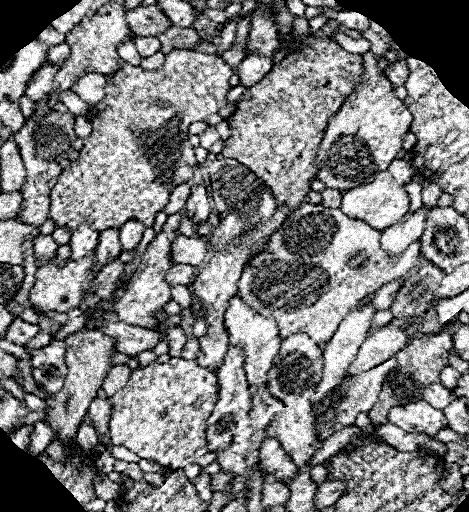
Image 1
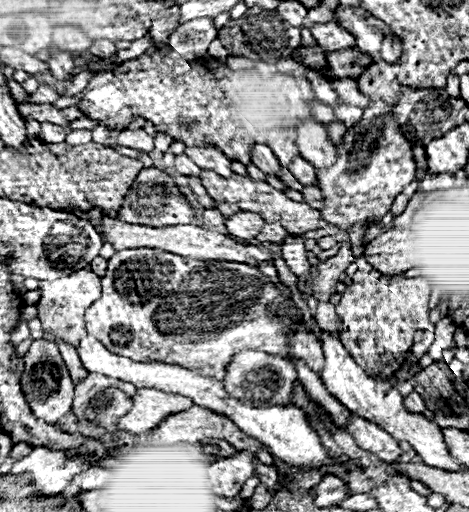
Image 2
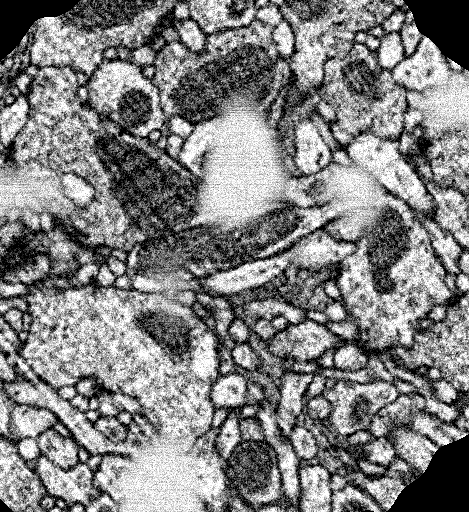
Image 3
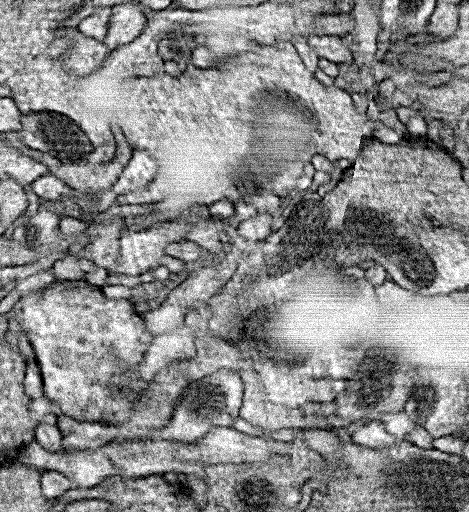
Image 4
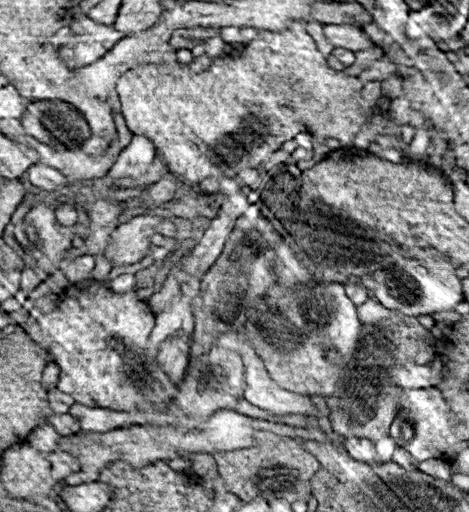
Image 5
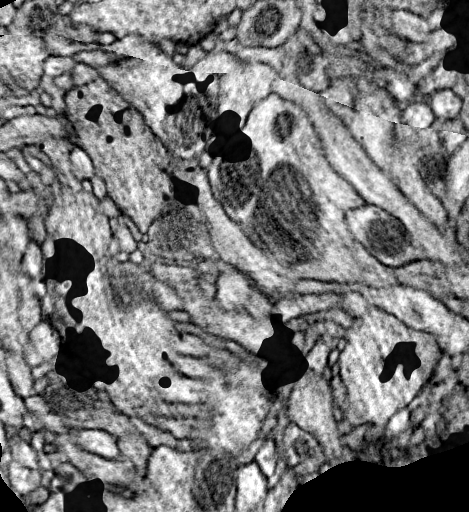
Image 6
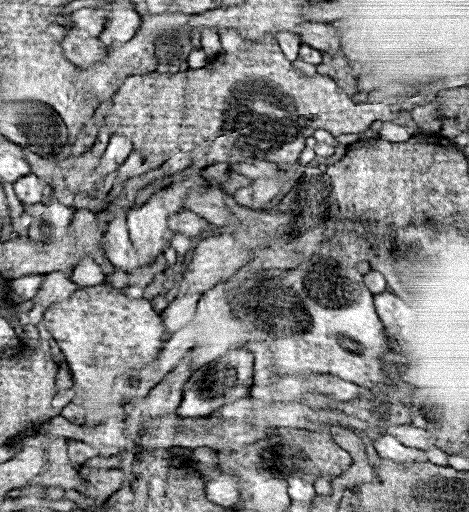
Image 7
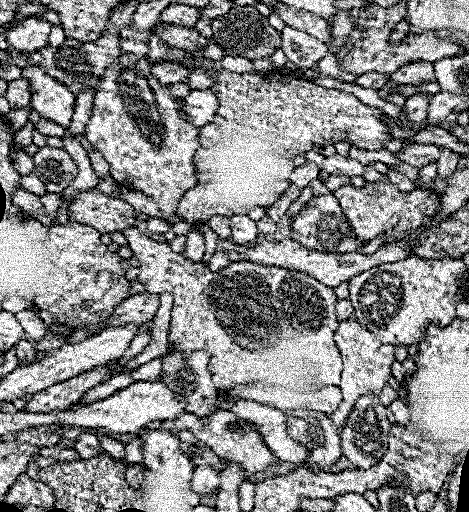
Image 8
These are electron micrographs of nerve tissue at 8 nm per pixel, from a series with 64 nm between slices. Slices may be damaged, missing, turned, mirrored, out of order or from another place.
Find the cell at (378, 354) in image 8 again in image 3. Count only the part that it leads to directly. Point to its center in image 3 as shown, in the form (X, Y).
(177, 124)

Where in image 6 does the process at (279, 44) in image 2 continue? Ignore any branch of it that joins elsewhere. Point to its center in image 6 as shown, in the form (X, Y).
(72, 395)

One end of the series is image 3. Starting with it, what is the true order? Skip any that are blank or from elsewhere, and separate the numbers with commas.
3, 5, 4, 7, 1, 6, 2, 8

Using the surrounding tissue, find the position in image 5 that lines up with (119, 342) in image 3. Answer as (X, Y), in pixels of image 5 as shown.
(246, 106)

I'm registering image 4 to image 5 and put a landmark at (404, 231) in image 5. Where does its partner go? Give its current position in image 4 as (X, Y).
(418, 212)

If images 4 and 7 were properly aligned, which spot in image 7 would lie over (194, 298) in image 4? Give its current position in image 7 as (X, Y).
(202, 280)

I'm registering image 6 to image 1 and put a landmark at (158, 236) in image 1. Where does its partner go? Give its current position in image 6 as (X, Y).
(207, 321)

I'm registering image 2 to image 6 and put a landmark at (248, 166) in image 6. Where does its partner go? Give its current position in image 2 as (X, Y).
(136, 293)

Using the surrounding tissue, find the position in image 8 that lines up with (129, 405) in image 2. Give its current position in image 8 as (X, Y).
(288, 430)

